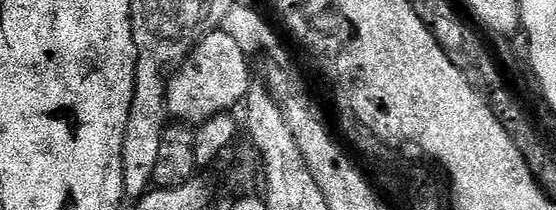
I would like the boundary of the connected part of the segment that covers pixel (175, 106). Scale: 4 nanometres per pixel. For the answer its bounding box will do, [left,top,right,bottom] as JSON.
[168,28,250,124]

